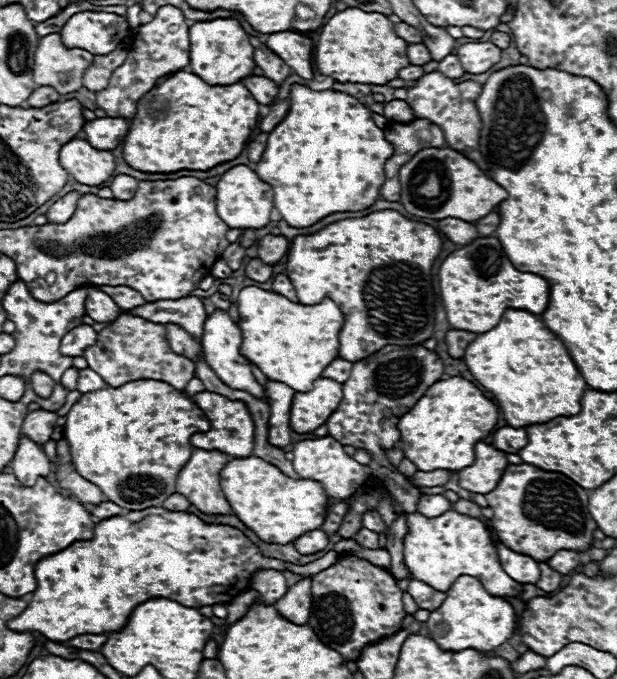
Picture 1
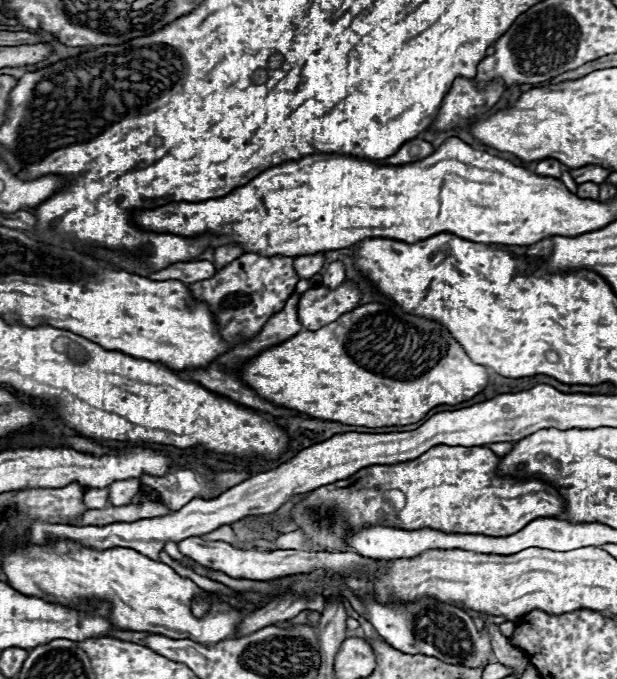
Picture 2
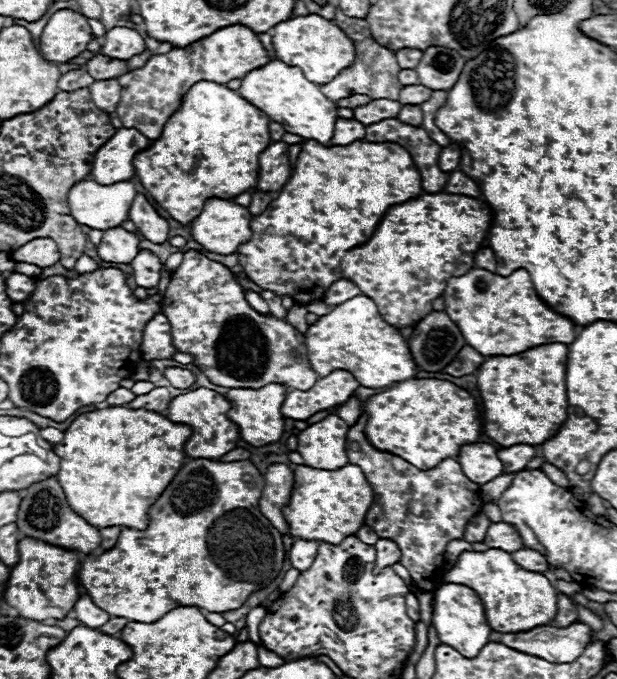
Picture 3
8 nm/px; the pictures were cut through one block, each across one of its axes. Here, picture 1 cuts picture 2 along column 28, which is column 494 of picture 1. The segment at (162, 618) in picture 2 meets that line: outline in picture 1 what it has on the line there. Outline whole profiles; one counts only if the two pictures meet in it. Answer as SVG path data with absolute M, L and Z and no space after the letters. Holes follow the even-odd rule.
M448 510L442 516L426 518L422 514L408 514L408 534L404 536L404 564L410 568L412 578L432 584L446 592L458 576L478 578L494 596L520 596L524 586L512 580L498 560L496 546L490 530L476 518Z

